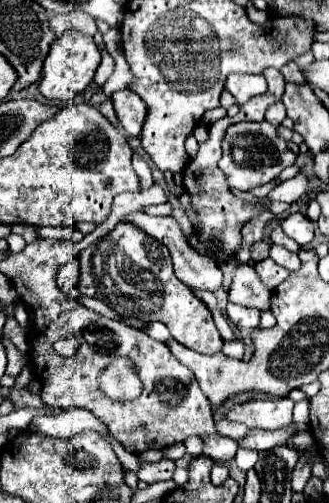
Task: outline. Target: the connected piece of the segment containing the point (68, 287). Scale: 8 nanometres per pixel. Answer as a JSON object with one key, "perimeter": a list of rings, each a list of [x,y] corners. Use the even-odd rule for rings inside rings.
{"perimeter":[[[70,261],[70,263],[62,265],[62,267],[58,269],[58,275],[56,275],[58,287],[60,287],[66,295],[74,295],[74,293],[76,293],[76,285],[78,285],[78,275],[80,275],[78,261]]]}

